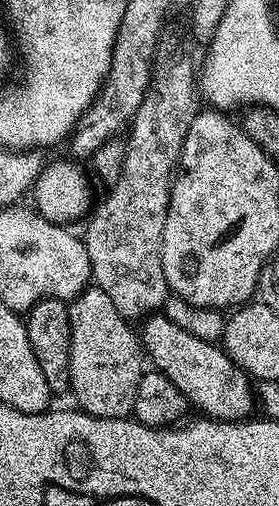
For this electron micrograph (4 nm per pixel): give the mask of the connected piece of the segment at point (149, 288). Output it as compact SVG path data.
M161 42L156 58L152 64L152 82L148 85L148 92L134 113L132 125L126 135L128 152L126 161L122 165L122 173L115 183L107 188L108 196L104 204L97 206L87 220L88 228L82 231L84 248L90 257L92 283L114 301L118 313L129 321L143 320L145 317L159 312L163 308L165 299L169 298L166 273L162 269L162 229L166 225L168 202L172 192L172 177L176 169L176 162L180 159L180 150L186 141L186 133L194 121L198 110L198 67L192 64L188 51L180 43Z

